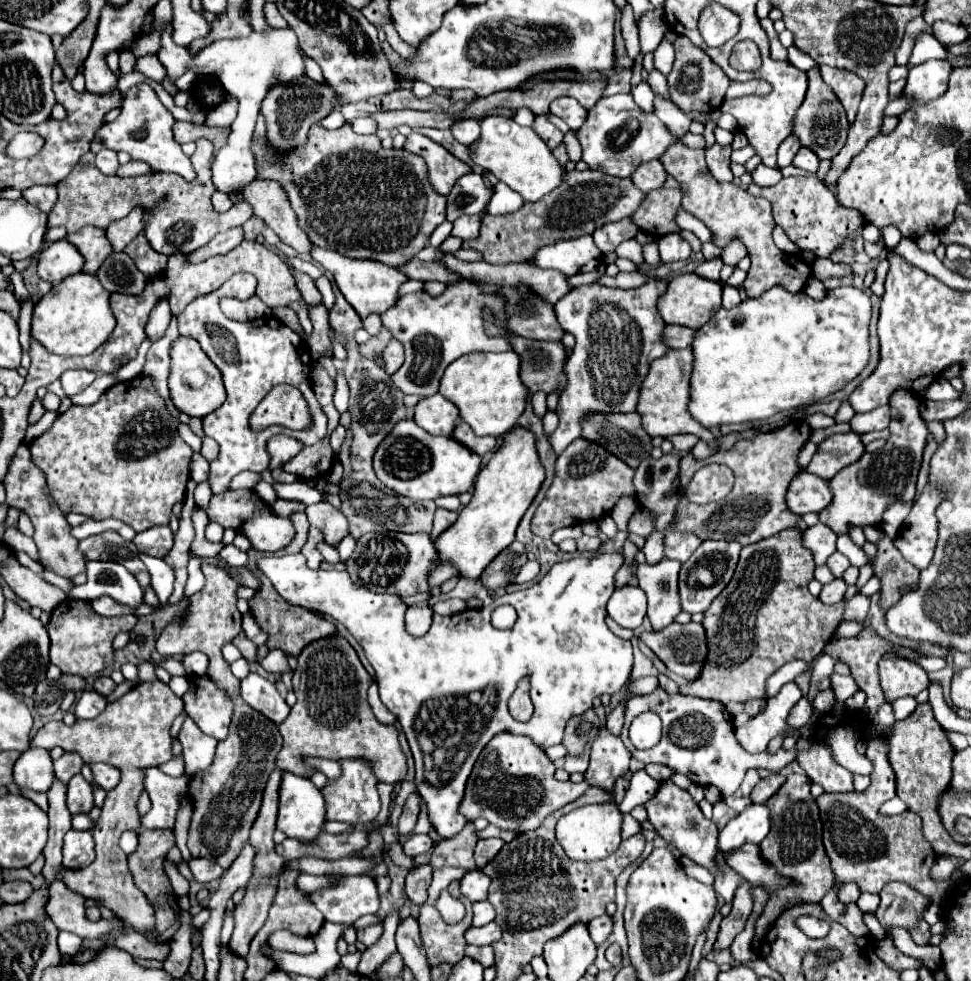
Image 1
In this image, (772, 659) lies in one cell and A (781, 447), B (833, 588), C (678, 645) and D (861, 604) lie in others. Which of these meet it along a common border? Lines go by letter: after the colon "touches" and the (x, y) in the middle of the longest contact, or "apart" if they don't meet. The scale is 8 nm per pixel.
A: touches (768, 536)
B: touches (828, 604)
C: touches (707, 652)
D: touches (843, 610)

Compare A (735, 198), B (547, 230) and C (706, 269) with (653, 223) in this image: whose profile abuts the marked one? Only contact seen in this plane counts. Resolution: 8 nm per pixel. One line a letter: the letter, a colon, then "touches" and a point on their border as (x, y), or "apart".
A: touches (681, 196)
B: touches (639, 206)
C: apart

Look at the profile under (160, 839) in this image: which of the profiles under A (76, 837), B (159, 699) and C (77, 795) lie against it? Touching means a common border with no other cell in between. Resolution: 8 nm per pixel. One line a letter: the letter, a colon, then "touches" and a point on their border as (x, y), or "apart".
A: apart
B: touches (144, 894)
C: apart

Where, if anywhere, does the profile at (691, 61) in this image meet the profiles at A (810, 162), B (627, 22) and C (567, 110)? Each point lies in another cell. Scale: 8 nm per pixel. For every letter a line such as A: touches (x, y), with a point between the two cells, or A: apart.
A: apart
B: apart
C: apart

